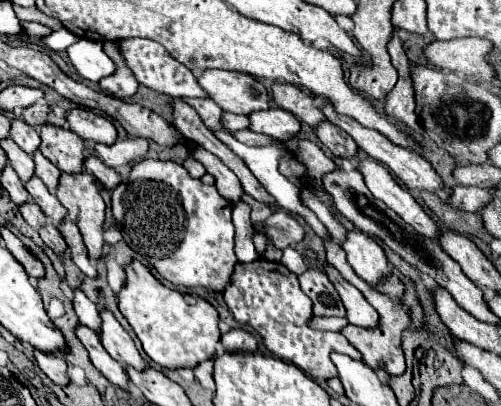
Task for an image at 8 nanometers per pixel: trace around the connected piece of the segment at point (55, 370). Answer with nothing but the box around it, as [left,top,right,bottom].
[34,350,70,386]

